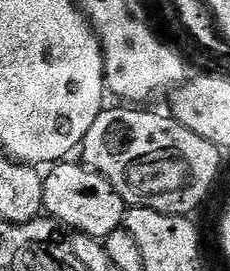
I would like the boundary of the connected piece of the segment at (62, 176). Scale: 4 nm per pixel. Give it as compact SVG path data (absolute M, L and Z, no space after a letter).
M56 163L47 170L44 177L44 213L52 216L53 222L64 227L69 225L69 230L84 233L88 237L103 239L110 236L124 224L124 200L101 173L80 163L68 164L72 163Z

